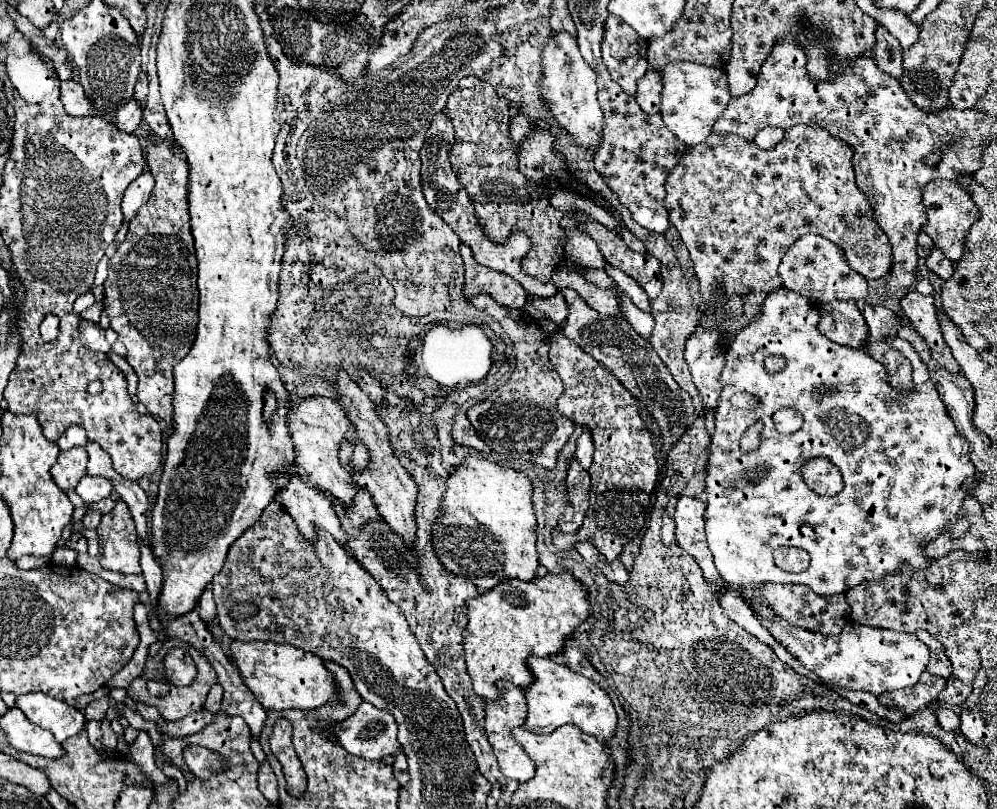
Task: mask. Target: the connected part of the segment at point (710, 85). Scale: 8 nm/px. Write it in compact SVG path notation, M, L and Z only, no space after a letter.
M693 62L665 64L665 68L659 68L657 72L663 82L661 116L665 126L687 146L701 144L711 134L711 126L721 116L721 112L725 112L727 102L731 100L725 72L721 68Z

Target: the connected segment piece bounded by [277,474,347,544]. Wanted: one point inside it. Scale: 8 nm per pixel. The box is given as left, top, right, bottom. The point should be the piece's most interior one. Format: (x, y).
(306, 505)

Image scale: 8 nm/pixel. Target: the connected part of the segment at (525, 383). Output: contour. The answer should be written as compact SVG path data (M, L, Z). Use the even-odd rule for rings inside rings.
M471 296L467 300L477 310L485 310L503 326L517 352L517 366L509 382L505 382L503 388L493 390L489 398L467 410L471 426L475 428L479 438L491 446L491 450L505 454L507 458L539 464L543 468L555 468L559 450L573 434L573 420L557 412L557 398L563 392L563 384L557 376L557 370L553 368L553 364L549 364L547 358L549 334L541 332L537 320L533 320L529 314L525 316L525 310L501 308L491 296Z

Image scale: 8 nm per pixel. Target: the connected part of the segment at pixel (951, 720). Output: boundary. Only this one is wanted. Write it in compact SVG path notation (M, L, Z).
M941 708L937 714L939 714L939 724L941 724L943 730L962 734L960 729L960 716L955 714L953 710L949 710L949 708Z

